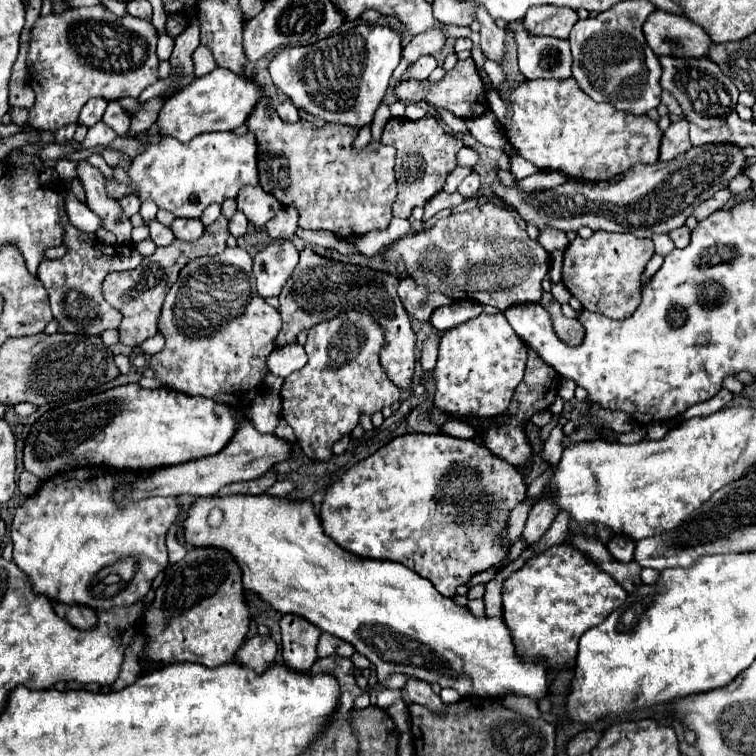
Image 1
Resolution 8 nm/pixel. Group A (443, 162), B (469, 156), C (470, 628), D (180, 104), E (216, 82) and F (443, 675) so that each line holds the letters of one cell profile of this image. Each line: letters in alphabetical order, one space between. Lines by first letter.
A
B
C F
D E

